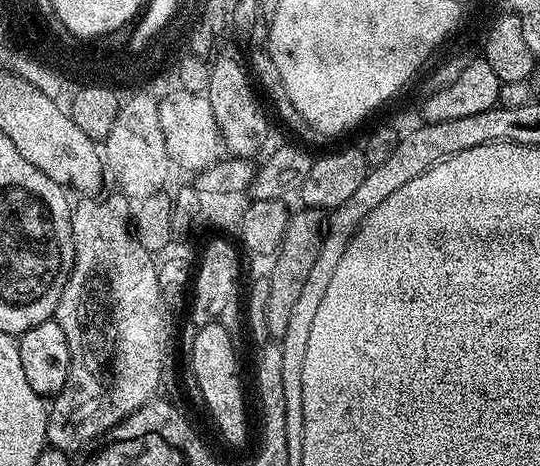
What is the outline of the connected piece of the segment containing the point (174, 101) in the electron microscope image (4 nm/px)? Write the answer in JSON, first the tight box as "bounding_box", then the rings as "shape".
{"bounding_box":[157,87,223,171],"shape":[[[180,87],[174,89],[174,93],[167,94],[165,98],[162,96],[157,103],[159,107],[159,123],[163,127],[169,160],[174,166],[182,165],[185,169],[193,169],[192,171],[207,169],[223,157],[221,128],[217,125],[215,111],[205,93],[192,93]]]}

